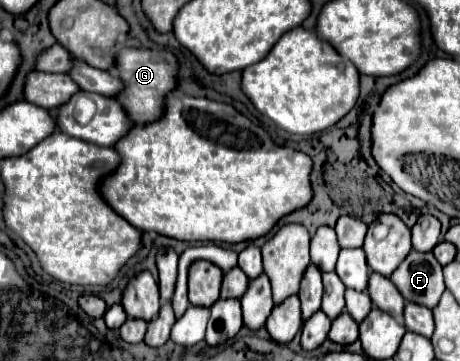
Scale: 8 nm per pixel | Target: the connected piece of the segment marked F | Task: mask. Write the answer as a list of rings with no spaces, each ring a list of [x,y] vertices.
[[[410,251],[406,259],[398,265],[398,269],[390,275],[390,281],[398,287],[406,301],[424,305],[432,309],[444,287],[442,265],[434,259],[432,253]]]

